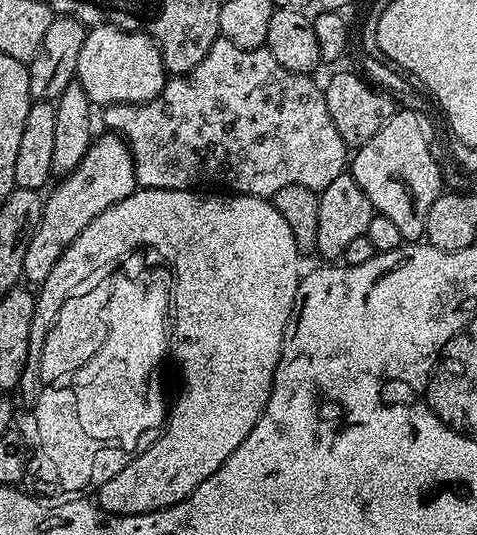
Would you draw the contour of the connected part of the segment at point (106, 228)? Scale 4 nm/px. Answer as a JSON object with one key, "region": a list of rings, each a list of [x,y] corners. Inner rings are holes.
{"region":[[[137,188],[135,193],[126,195],[126,199],[122,199],[119,205],[106,207],[106,211],[102,211],[102,215],[98,215],[98,219],[94,219],[94,223],[90,223],[90,227],[86,227],[82,231],[82,235],[78,239],[74,239],[74,243],[70,243],[70,247],[66,247],[66,251],[62,251],[62,259],[58,259],[58,263],[54,263],[54,268],[50,271],[50,275],[46,275],[46,279],[40,284],[36,293],[34,320],[30,323],[30,348],[28,354],[26,354],[26,371],[22,371],[22,379],[20,380],[20,388],[18,390],[19,396],[24,396],[28,400],[28,403],[35,402],[42,388],[42,382],[40,382],[40,360],[46,356],[46,350],[43,347],[45,330],[51,324],[52,317],[55,317],[56,309],[59,308],[60,302],[64,299],[65,295],[73,287],[77,286],[78,283],[82,283],[88,279],[88,273],[91,273],[94,269],[101,269],[102,263],[119,261],[122,250],[126,249],[129,244],[137,246],[141,251],[150,249],[149,251],[153,254],[156,253],[162,255],[163,258],[169,258],[172,269],[178,278],[178,284],[172,298],[172,305],[176,308],[176,315],[174,335],[170,342],[171,356],[173,358],[176,356],[176,365],[180,368],[178,392],[171,402],[170,412],[166,417],[166,424],[163,426],[160,436],[156,438],[156,442],[146,451],[138,454],[129,465],[122,467],[122,471],[118,471],[118,475],[114,475],[114,479],[107,481],[98,491],[98,497],[100,497],[98,498],[98,504],[100,508],[105,509],[107,513],[117,513],[119,517],[129,517],[130,515],[138,515],[139,513],[158,511],[159,509],[170,507],[182,499],[186,499],[205,479],[210,475],[214,475],[214,471],[218,471],[218,467],[222,467],[222,463],[226,463],[226,459],[235,451],[238,443],[242,443],[242,439],[246,439],[246,435],[250,435],[250,431],[258,423],[258,419],[270,399],[270,391],[274,383],[274,371],[278,367],[280,352],[284,346],[284,332],[287,331],[288,322],[292,319],[294,299],[298,295],[298,287],[300,286],[302,276],[302,268],[300,269],[302,254],[294,243],[294,235],[290,235],[290,227],[286,227],[286,219],[282,219],[282,215],[278,215],[278,211],[272,206],[271,200],[262,197],[246,197],[243,195],[203,197],[200,193],[203,192],[193,191],[192,189]]]}

